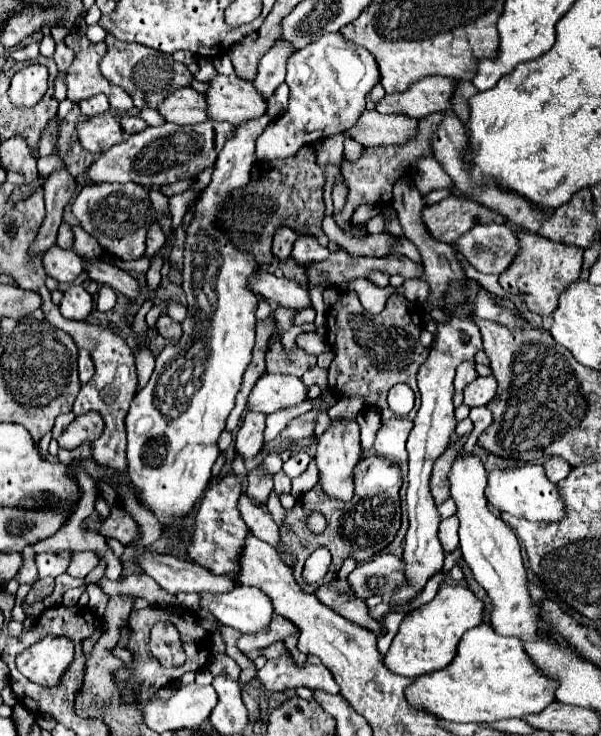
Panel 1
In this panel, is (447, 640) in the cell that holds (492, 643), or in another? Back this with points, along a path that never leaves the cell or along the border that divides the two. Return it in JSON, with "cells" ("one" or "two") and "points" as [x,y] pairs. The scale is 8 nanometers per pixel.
{"cells":"two","points":[[413,679],[419,677],[419,675],[426,675],[433,671],[445,669],[455,658],[461,637],[469,629],[484,623]]}

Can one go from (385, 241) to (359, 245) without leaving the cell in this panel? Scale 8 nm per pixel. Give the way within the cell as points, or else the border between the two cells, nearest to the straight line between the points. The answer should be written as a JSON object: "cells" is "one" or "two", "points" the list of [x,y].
{"cells":"one","points":[[372,242]]}

